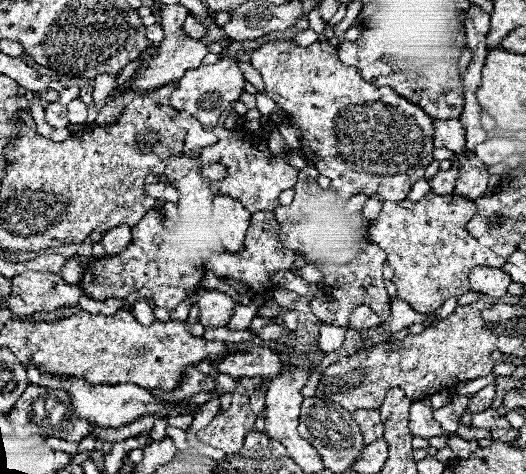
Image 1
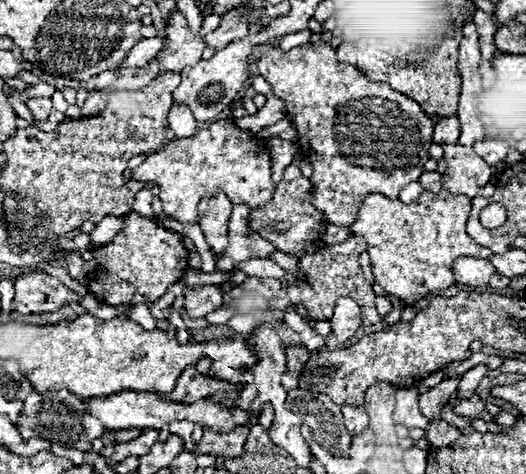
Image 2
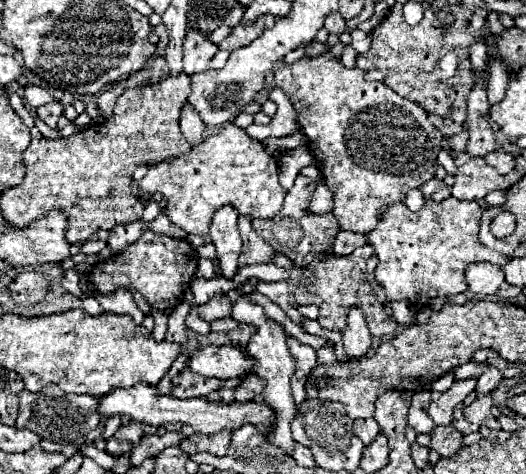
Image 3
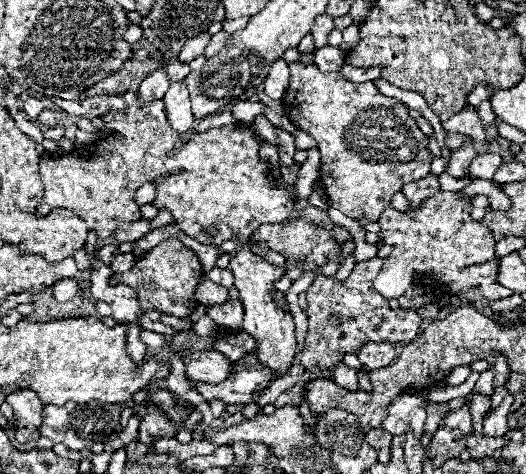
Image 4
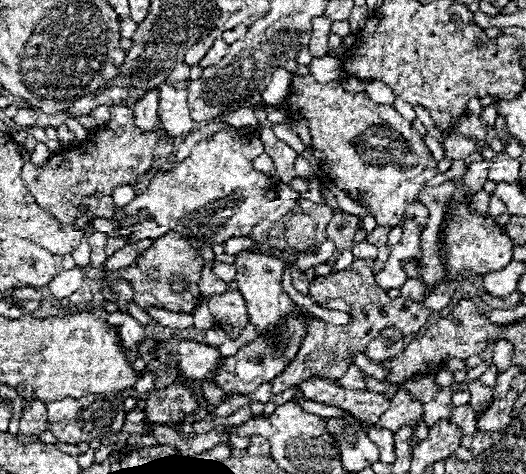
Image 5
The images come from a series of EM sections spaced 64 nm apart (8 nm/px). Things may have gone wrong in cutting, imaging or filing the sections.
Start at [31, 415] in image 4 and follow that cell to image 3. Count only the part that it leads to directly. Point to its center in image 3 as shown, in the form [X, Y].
[2, 388]

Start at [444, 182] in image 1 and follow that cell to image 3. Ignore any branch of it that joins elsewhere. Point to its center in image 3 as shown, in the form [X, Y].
[437, 190]

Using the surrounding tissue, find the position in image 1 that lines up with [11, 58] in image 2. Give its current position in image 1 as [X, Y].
[14, 61]

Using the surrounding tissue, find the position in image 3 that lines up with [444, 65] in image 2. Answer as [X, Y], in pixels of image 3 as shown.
[454, 71]

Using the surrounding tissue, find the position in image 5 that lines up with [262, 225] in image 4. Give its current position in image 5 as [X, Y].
[262, 219]

